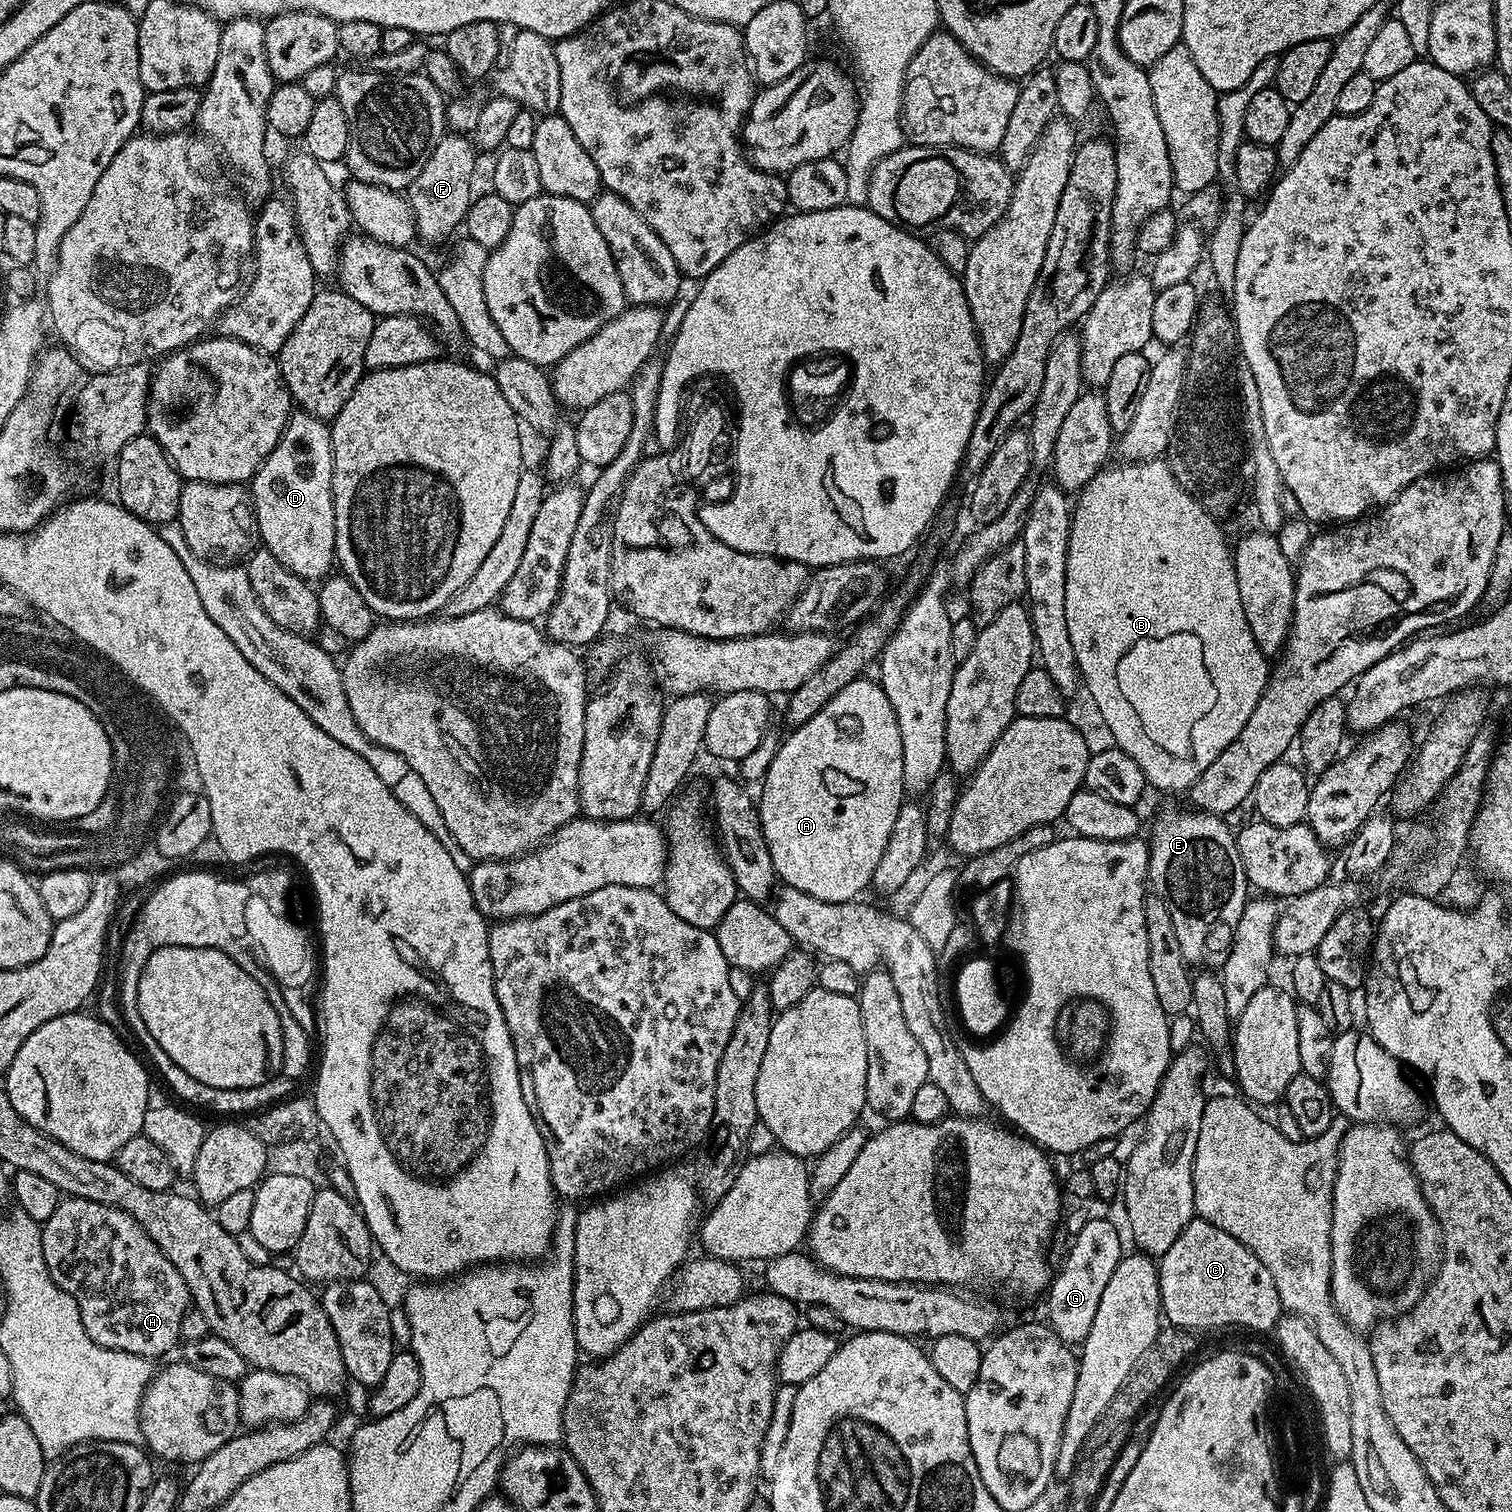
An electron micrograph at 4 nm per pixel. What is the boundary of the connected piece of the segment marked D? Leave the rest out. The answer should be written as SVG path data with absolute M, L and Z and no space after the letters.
M293 411L278 446L252 475L250 495L259 543L304 580L323 581L336 564L331 427L309 412Z

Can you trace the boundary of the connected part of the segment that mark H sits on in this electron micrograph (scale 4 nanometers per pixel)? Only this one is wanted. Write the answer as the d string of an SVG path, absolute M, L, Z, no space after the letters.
M64 1198L58 1210L43 1221L40 1233L46 1270L52 1281L76 1300L82 1326L93 1342L103 1348L149 1358L164 1356L178 1344L182 1318L190 1308L188 1287L174 1262L158 1250L154 1238L130 1214L86 1198Z

